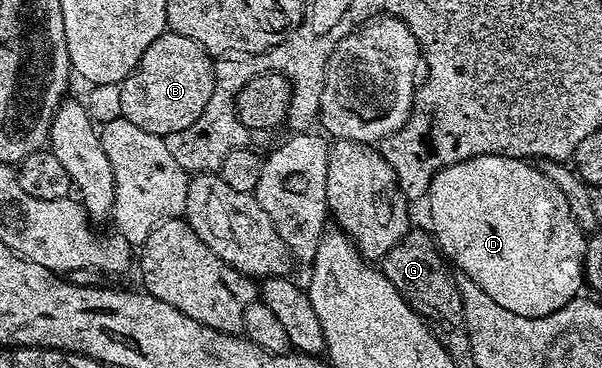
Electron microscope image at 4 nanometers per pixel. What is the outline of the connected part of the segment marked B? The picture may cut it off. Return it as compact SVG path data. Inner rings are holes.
M165 30L163 35L142 53L136 68L120 84L122 118L146 133L168 135L190 128L198 120L214 88L213 56L202 45Z

